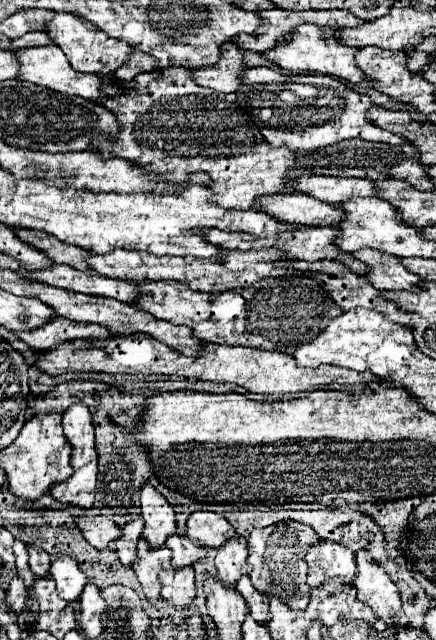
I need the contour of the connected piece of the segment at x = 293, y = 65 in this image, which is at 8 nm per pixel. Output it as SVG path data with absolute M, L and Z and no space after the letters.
M303 24L301 28L289 32L289 36L281 38L281 44L277 44L271 50L265 50L263 56L267 60L275 62L279 68L289 70L293 74L315 72L315 74L323 74L323 76L341 78L345 82L353 82L353 84L359 84L361 82L363 86L369 86L369 80L365 78L365 74L361 72L361 68L357 68L357 64L355 64L355 48L343 46L335 38L323 40L321 38L321 28L311 26L311 24Z

